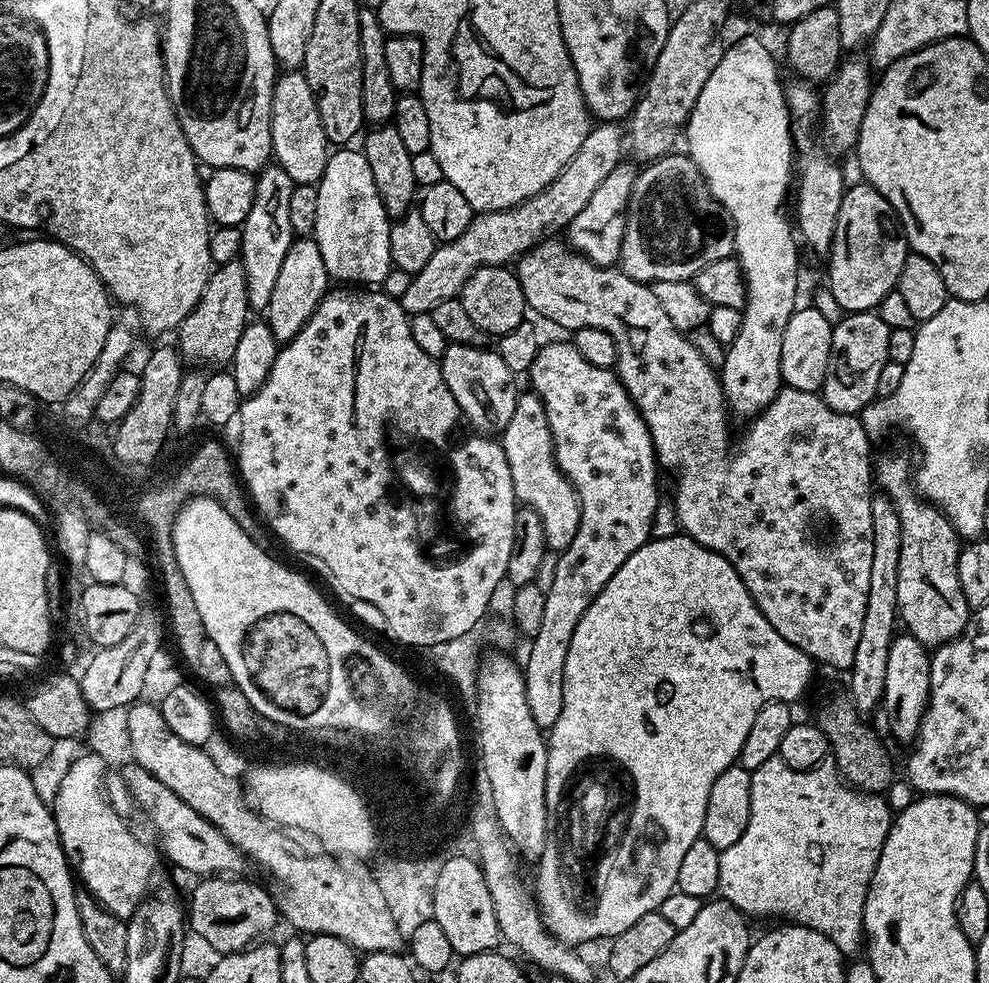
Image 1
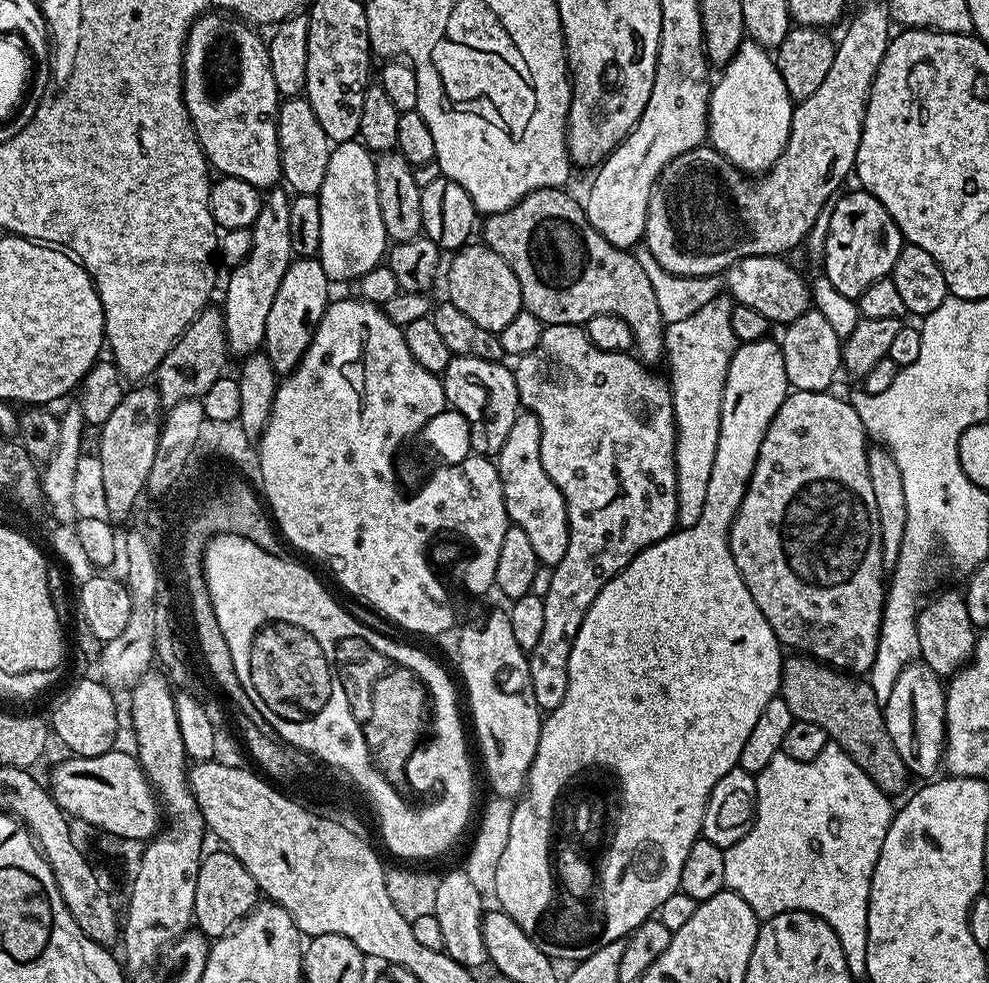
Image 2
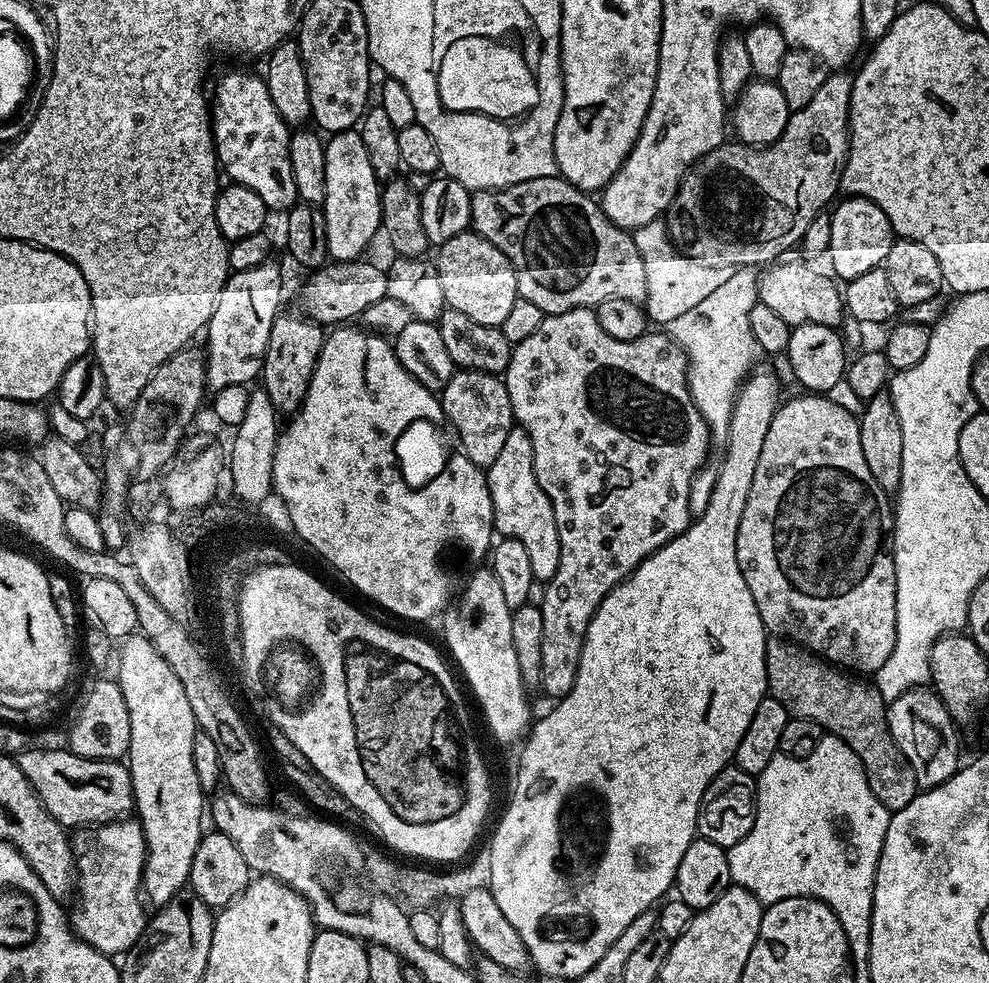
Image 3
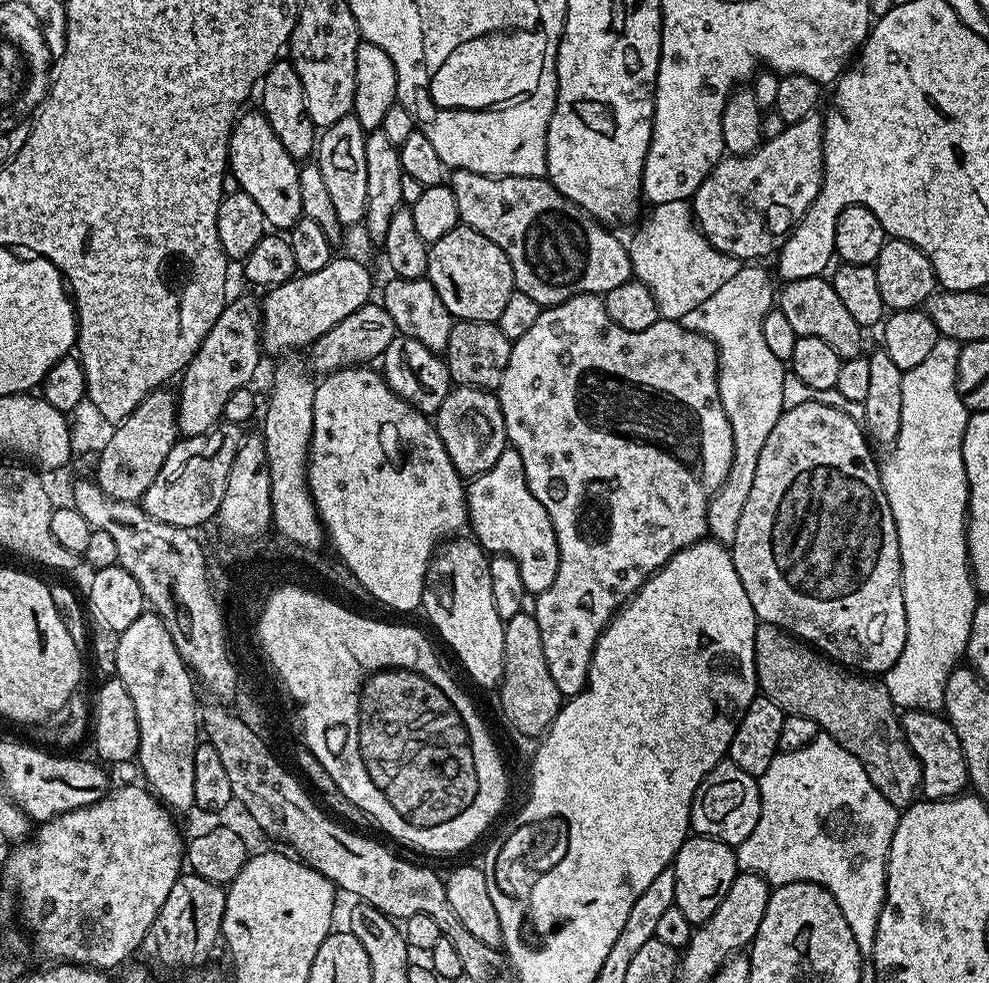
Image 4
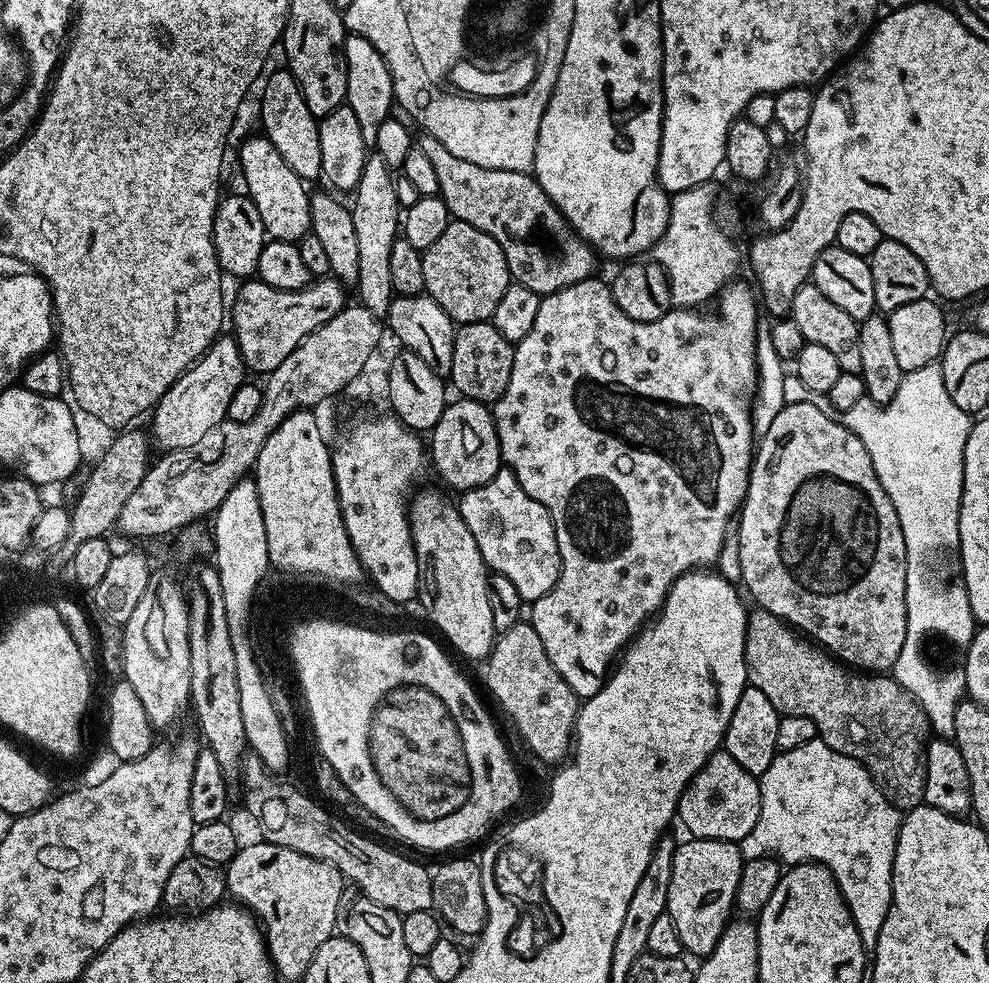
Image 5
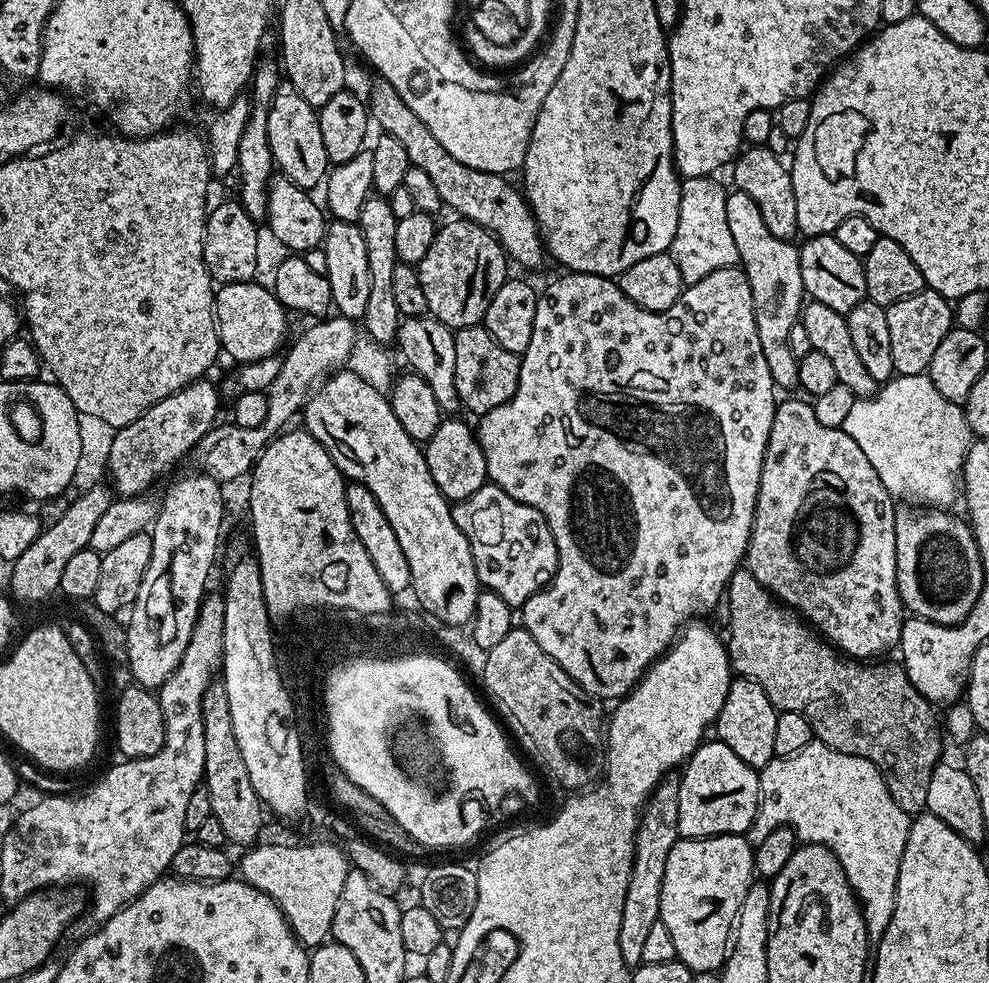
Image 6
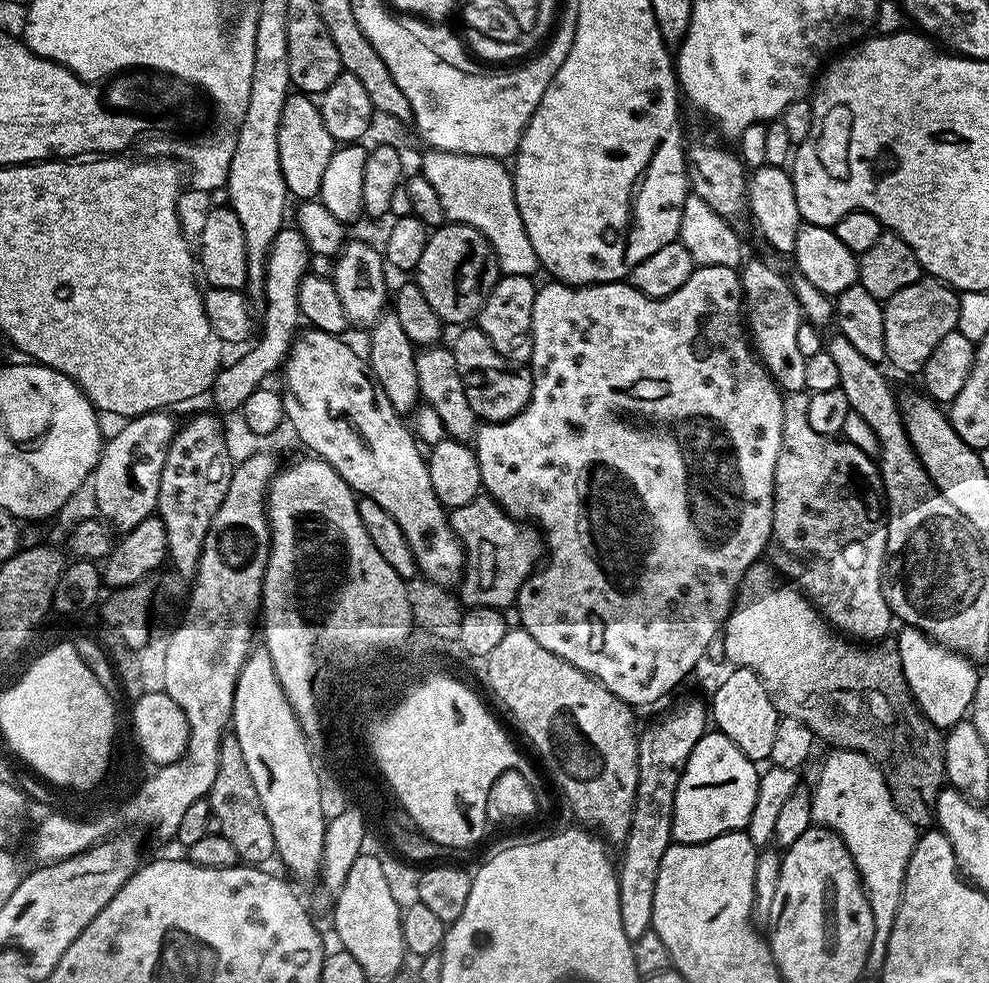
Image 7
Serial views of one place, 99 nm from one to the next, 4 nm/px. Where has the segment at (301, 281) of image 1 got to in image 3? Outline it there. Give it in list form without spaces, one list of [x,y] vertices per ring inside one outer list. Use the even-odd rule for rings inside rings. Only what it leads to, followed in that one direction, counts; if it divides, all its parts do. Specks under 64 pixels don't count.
[[[307,315],[276,317],[270,330],[270,342],[266,342],[266,358],[262,373],[262,386],[266,394],[270,394],[270,402],[281,413],[295,413],[304,400],[306,390],[310,386],[310,378],[314,374],[314,366],[318,362],[318,354],[324,345],[325,329]]]

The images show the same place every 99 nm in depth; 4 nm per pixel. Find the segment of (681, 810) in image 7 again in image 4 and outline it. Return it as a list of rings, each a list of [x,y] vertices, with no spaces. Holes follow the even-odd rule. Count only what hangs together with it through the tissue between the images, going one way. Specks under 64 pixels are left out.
[[[722,762],[698,786],[698,790],[692,799],[692,823],[691,831],[697,836],[713,836],[715,840],[724,840],[727,844],[739,846],[746,838],[750,838],[750,830],[758,826],[758,814],[760,813],[760,786],[757,777],[746,774],[737,764]]]

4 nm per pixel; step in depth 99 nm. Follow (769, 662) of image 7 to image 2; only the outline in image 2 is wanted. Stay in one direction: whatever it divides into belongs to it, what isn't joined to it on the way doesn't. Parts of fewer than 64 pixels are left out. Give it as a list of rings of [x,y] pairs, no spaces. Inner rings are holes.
[[[792,654],[785,659],[782,678],[780,679],[779,699],[790,706],[790,714],[793,720],[805,720],[814,722],[822,726],[828,732],[828,739],[833,744],[842,746],[854,762],[890,798],[896,798],[896,795],[907,786],[910,781],[910,773],[906,762],[902,762],[902,754],[898,754],[898,746],[894,746],[894,738],[890,738],[890,730],[886,730],[884,721],[884,709],[880,707],[874,690],[871,689],[869,681],[864,678],[853,678],[843,671],[837,670],[807,654]]]

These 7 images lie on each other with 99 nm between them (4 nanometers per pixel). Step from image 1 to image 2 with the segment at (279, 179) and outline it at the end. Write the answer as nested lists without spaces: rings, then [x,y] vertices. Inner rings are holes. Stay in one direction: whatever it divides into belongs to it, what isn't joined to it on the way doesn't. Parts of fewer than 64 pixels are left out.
[[[283,187],[271,189],[261,199],[258,218],[252,223],[251,230],[254,246],[246,259],[227,273],[228,289],[224,292],[224,304],[222,303],[228,351],[236,358],[261,351],[270,305],[274,303],[274,294],[278,294],[282,274],[286,274],[294,259],[290,246],[290,196]]]

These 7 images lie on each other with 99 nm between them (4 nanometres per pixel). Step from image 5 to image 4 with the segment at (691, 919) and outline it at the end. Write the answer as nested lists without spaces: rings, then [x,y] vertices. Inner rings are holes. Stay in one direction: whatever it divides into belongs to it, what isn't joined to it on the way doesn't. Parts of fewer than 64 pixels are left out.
[[[689,835],[678,850],[670,869],[676,879],[676,905],[693,926],[699,926],[722,906],[722,898],[730,890],[738,871],[733,845],[724,840],[715,840],[713,836]]]

